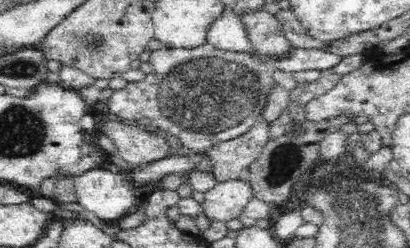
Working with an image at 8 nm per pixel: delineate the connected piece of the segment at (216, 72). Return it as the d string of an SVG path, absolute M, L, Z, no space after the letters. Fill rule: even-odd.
M208 42L195 49L162 47L151 55L153 72L145 74L141 81L127 82L124 89L113 91L106 108L124 122L167 131L181 141L182 151L206 152L215 144L243 135L262 118L275 71L323 71L332 69L341 60L321 49L294 46L289 55L281 59L221 51Z

